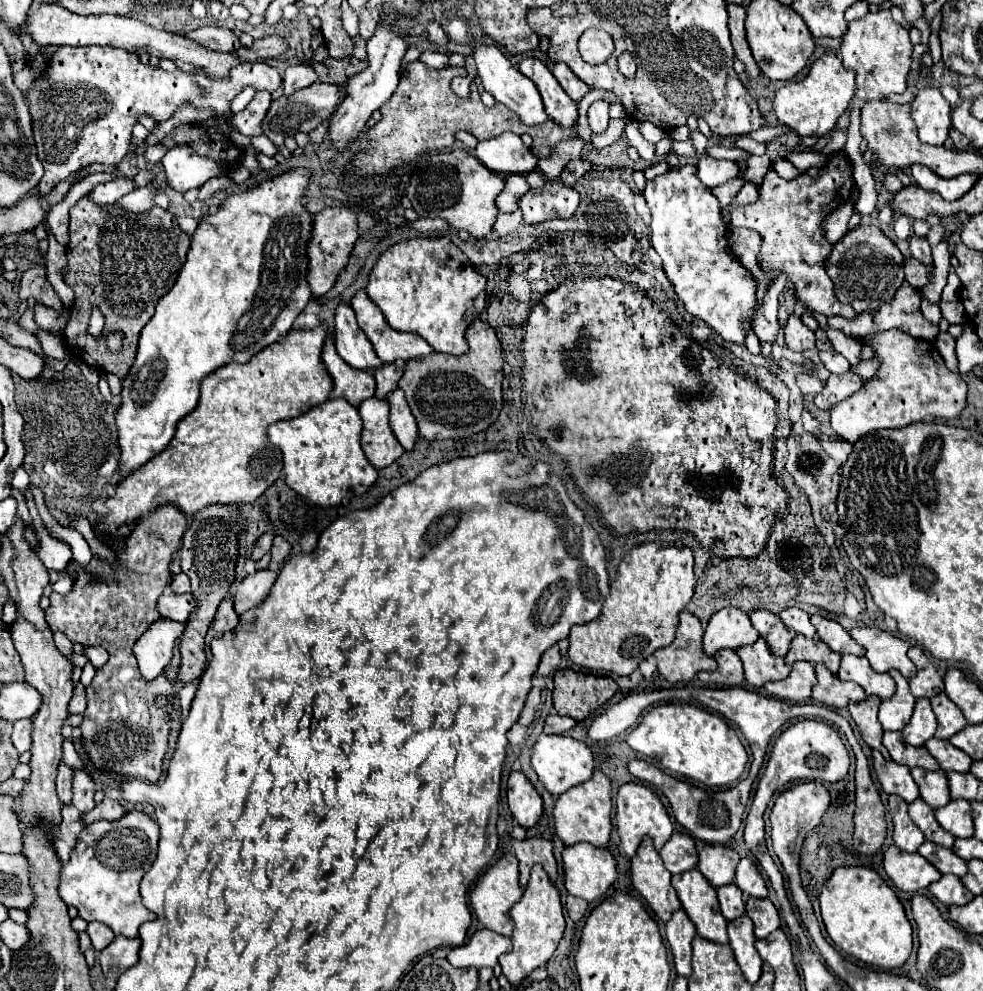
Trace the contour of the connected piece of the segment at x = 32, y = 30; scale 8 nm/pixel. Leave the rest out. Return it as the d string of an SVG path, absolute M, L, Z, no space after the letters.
M34 4L28 10L24 26L14 30L18 38L30 36L38 46L88 46L88 44L110 44L116 48L126 48L130 52L148 52L158 58L172 60L178 68L194 72L194 68L206 68L210 76L224 76L232 66L238 66L242 60L234 52L218 54L194 44L194 40L184 36L174 36L166 30L152 28L138 18L124 18L124 16L80 16L68 12L60 4Z

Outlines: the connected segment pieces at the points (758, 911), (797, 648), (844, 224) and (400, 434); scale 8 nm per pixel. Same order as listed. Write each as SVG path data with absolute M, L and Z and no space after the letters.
M748 898L746 916L754 922L756 938L766 938L770 932L780 928L778 910L768 898Z
M798 634L794 640L792 640L792 646L790 646L790 652L786 654L786 664L794 664L798 660L806 660L810 664L826 664L826 668L832 672L832 674L838 674L838 668L840 668L840 654L826 648L826 644L814 636L814 638L806 638L802 634Z
M844 202L832 214L826 216L826 220L822 222L822 228L824 228L824 236L826 236L826 240L830 240L830 244L836 244L848 232L848 220L850 220L852 212L854 212L854 204Z
M400 388L388 394L390 402L390 428L396 434L398 442L404 446L404 450L412 450L416 438L418 438L418 428L416 420L410 414L410 408L406 404L406 396Z

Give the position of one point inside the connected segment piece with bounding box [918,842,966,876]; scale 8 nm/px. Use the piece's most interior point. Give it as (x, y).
(944, 859)

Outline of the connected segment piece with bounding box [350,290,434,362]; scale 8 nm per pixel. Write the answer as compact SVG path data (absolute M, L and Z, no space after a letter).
M358 290L356 296L350 302L352 310L356 312L358 324L372 342L378 358L382 362L394 362L396 358L410 360L410 358L422 358L434 352L430 344L420 338L418 334L410 332L398 332L390 324L386 324L384 314L378 310L372 300L368 300L364 290Z

